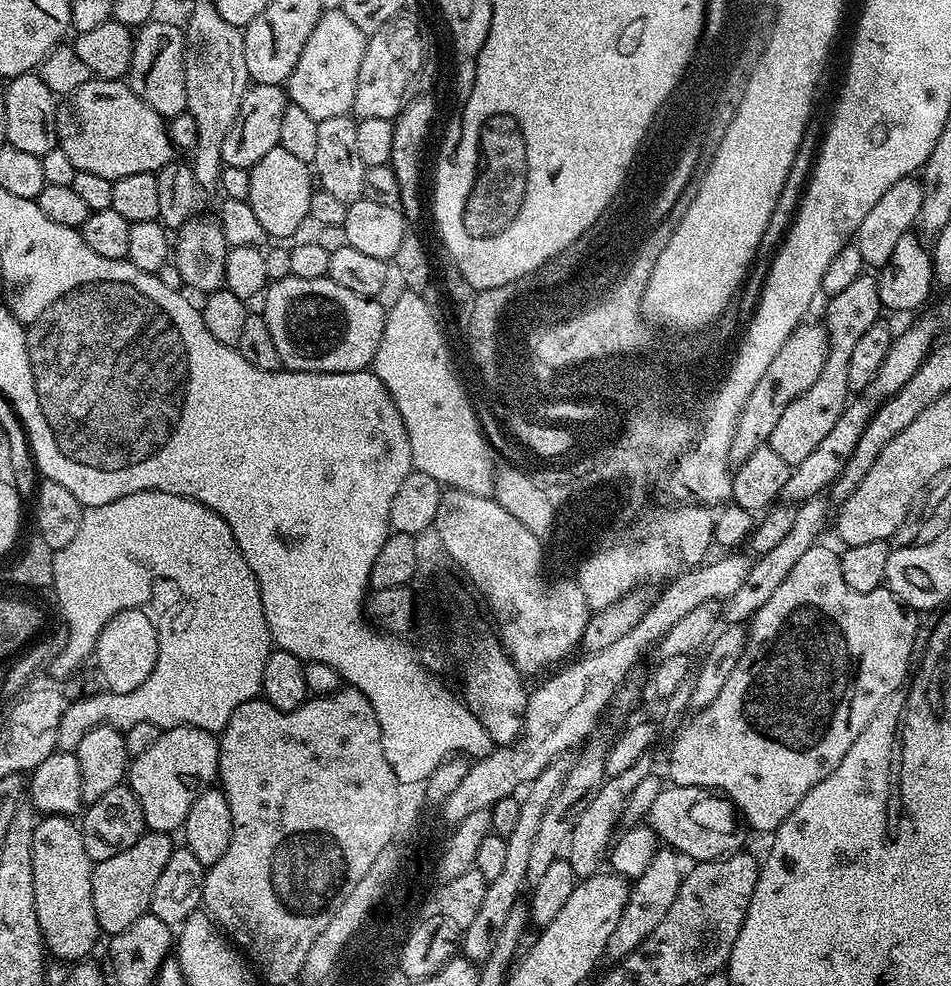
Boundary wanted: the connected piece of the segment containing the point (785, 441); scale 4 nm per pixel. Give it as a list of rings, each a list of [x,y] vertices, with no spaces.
[[[871,275],[854,278],[854,282],[846,286],[842,294],[827,301],[828,313],[822,317],[822,323],[828,331],[828,357],[826,364],[822,366],[822,374],[818,374],[818,380],[814,382],[814,386],[810,386],[810,390],[806,390],[804,394],[794,398],[790,406],[786,406],[782,418],[778,418],[778,426],[774,426],[774,434],[770,434],[768,439],[769,446],[788,464],[801,464],[821,444],[822,438],[830,434],[834,422],[838,422],[838,418],[844,414],[844,407],[850,399],[846,382],[846,366],[850,366],[850,353],[854,351],[858,338],[862,338],[862,334],[866,334],[866,330],[870,330],[870,326],[874,326],[874,322],[882,316],[877,277]]]

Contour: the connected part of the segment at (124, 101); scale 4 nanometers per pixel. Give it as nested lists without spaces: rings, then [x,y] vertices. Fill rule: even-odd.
[[[89,78],[81,88],[61,99],[56,110],[56,139],[58,147],[66,150],[70,162],[74,162],[77,172],[99,174],[111,181],[126,178],[126,174],[156,173],[162,166],[173,163],[176,155],[165,119],[150,110],[124,80]]]

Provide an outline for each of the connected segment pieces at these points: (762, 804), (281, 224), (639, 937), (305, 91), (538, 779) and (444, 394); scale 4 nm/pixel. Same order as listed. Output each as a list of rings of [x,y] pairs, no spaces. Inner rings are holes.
[[[818,542],[813,548],[806,550],[806,554],[802,554],[802,559],[792,567],[790,574],[786,574],[786,579],[780,583],[778,590],[774,590],[774,594],[770,594],[766,604],[752,615],[748,641],[744,644],[742,658],[738,658],[738,666],[730,670],[730,678],[722,685],[718,698],[714,698],[710,706],[699,709],[693,715],[696,717],[677,734],[676,741],[672,744],[672,753],[668,756],[671,783],[678,788],[698,786],[715,790],[727,796],[736,805],[743,823],[749,829],[752,827],[756,832],[775,833],[783,820],[800,805],[802,798],[806,798],[806,794],[810,794],[810,790],[814,790],[814,786],[818,786],[818,782],[822,782],[822,778],[826,778],[826,774],[830,774],[830,770],[834,770],[834,766],[838,766],[838,762],[846,758],[846,750],[854,746],[858,734],[866,730],[869,722],[876,717],[876,713],[905,687],[910,676],[908,663],[911,662],[912,651],[916,648],[916,620],[911,615],[915,616],[900,603],[900,599],[887,586],[869,592],[850,590],[850,586],[846,586],[842,578],[842,566],[837,549],[827,548],[824,542]]]
[[[278,146],[250,169],[250,194],[247,202],[269,238],[292,236],[308,220],[313,191],[314,176],[310,165]]]
[[[664,846],[650,858],[650,866],[642,870],[636,880],[631,881],[628,890],[628,901],[622,910],[622,918],[618,918],[618,926],[614,926],[614,934],[608,939],[607,959],[619,962],[630,955],[643,940],[650,938],[654,926],[666,918],[670,906],[674,906],[674,898],[678,898],[678,890],[682,879],[681,857],[673,849]]]
[[[339,7],[321,11],[318,26],[314,26],[314,34],[306,38],[306,46],[302,46],[302,54],[298,54],[298,66],[290,74],[286,91],[291,104],[299,106],[310,118],[316,121],[326,118],[338,118],[351,113],[354,102],[354,90],[358,87],[358,66],[362,66],[362,54],[368,45],[366,33],[358,30],[350,18]]]
[[[564,758],[550,762],[550,766],[546,766],[542,774],[533,778],[532,783],[527,785],[523,793],[518,810],[518,822],[506,838],[506,858],[503,869],[496,877],[488,881],[486,895],[482,897],[482,906],[478,909],[474,922],[470,922],[470,926],[462,929],[462,955],[474,965],[482,965],[486,962],[486,958],[490,958],[490,950],[494,950],[496,936],[506,922],[506,914],[510,914],[510,906],[514,906],[514,902],[521,899],[520,887],[528,880],[530,850],[534,846],[534,837],[538,835],[542,814],[546,814],[546,806],[550,806],[554,794],[558,794],[558,786],[562,786],[569,767],[569,761]]]
[[[401,291],[401,296],[387,309],[382,330],[382,342],[374,354],[370,368],[386,386],[410,438],[410,454],[415,471],[430,474],[444,488],[466,490],[470,494],[489,495],[493,491],[494,467],[488,440],[484,437],[482,423],[473,397],[460,385],[452,360],[448,357],[448,344],[444,332],[432,313],[432,308],[421,293]]]

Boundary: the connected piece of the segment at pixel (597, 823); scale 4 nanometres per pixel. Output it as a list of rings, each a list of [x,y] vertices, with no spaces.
[[[648,754],[642,755],[638,758],[638,762],[634,762],[634,766],[630,766],[630,770],[607,777],[604,783],[592,793],[587,803],[579,809],[566,849],[566,859],[570,862],[570,870],[573,871],[577,881],[590,878],[601,871],[602,861],[605,859],[614,839],[614,833],[617,831],[616,823],[621,823],[624,808],[628,804],[634,786],[638,786],[638,782],[642,782],[642,778],[653,775],[654,768],[652,768],[650,757],[651,755]]]

